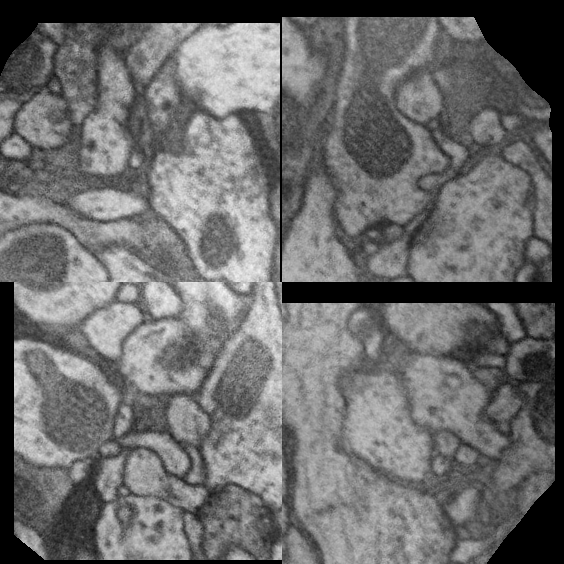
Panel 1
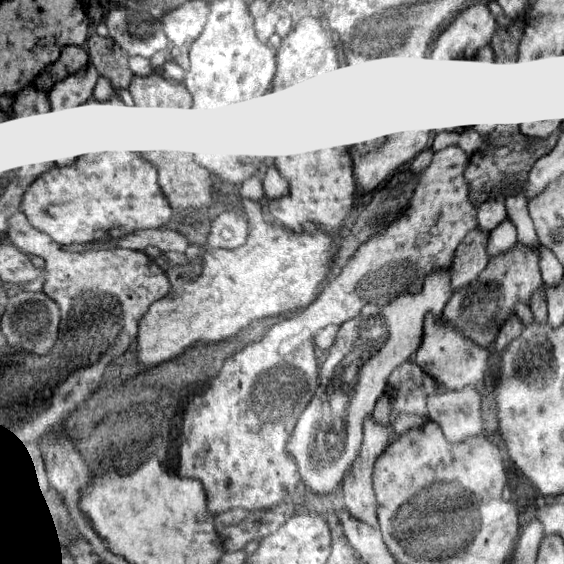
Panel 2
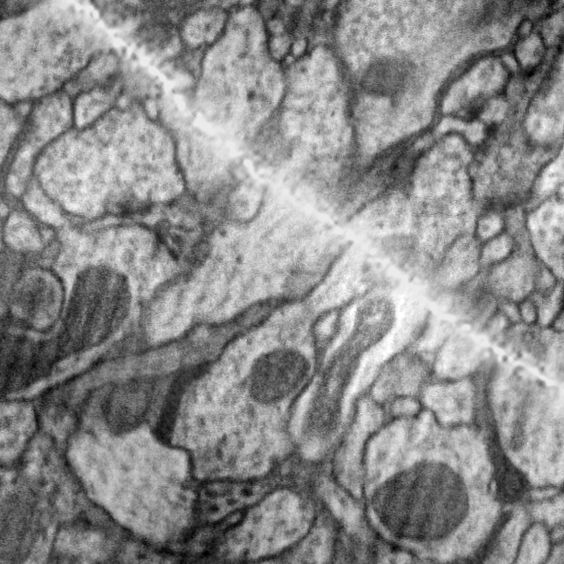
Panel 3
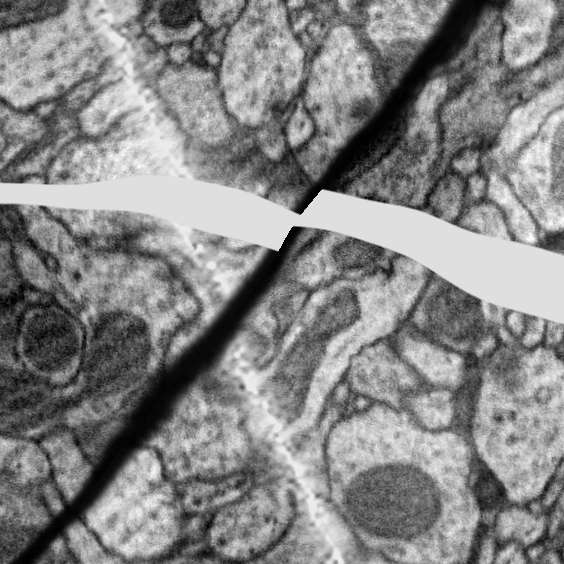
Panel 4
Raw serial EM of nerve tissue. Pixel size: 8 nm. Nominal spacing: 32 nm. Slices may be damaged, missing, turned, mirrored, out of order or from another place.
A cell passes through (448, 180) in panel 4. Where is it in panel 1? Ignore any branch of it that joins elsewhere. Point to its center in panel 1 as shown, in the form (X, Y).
(185, 421)

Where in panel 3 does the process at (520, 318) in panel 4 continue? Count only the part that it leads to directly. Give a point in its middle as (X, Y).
(528, 311)

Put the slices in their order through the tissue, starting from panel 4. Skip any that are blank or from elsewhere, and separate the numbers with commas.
4, 2, 3, 1

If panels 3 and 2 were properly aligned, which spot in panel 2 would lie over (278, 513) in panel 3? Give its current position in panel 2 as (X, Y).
(294, 543)

